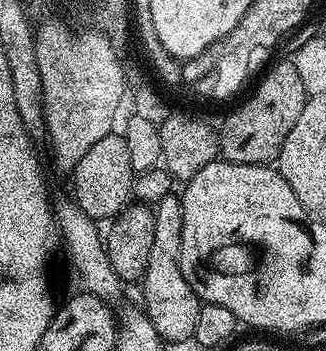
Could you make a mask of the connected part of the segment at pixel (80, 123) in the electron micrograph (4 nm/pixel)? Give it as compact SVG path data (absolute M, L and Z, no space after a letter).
M47 21L42 24L35 32L35 44L37 45L37 65L41 68L41 85L43 86L43 112L45 113L45 121L47 122L46 142L51 143L51 159L55 162L55 167L59 171L74 172L77 161L81 161L81 157L85 157L85 153L89 153L89 149L93 145L97 145L97 141L101 141L101 137L112 134L115 123L115 114L119 111L119 102L125 99L125 70L121 64L115 60L117 51L109 48L107 43L101 38L92 38L85 35L83 38L72 38L68 30L63 30L55 21Z

